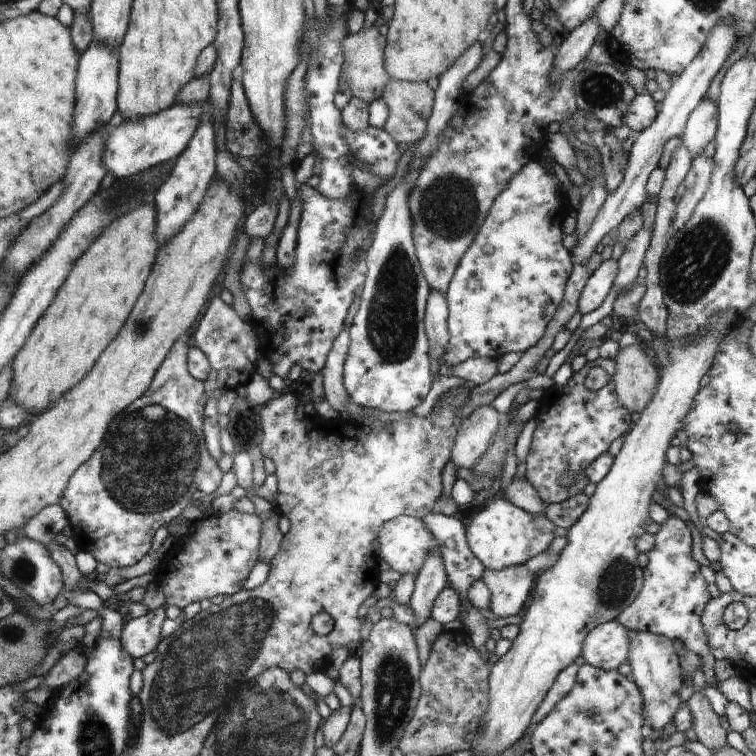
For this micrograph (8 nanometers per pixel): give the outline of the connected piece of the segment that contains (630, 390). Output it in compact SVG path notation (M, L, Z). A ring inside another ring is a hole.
M640 340L619 350L613 358L617 374L612 380L617 384L617 396L630 412L642 412L653 400L654 388L658 386L658 374L650 358L644 354Z

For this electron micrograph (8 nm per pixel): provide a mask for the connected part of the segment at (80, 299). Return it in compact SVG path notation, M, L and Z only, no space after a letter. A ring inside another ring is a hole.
M148 200L142 206L112 220L106 226L106 230L90 244L90 248L74 262L74 268L70 270L64 284L60 286L54 302L46 308L46 312L32 328L30 338L15 360L14 380L11 386L11 397L17 400L18 404L26 406L32 415L48 410L57 400L69 393L76 382L80 383L80 380L88 374L88 370L94 366L94 362L98 360L100 352L120 332L134 302L144 290L144 282L150 274L150 266L158 250L158 242L154 238L156 209L154 201Z

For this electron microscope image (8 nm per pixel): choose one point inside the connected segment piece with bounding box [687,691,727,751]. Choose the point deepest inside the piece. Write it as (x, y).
(709, 731)

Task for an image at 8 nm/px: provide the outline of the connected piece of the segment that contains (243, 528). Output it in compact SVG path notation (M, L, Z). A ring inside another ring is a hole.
M236 509L226 513L213 512L193 523L193 530L178 545L159 556L158 565L154 569L154 582L160 586L166 598L165 606L176 606L182 609L191 602L210 600L214 596L230 596L242 589L244 580L258 556L258 540L260 538L260 518L258 514L244 514Z

